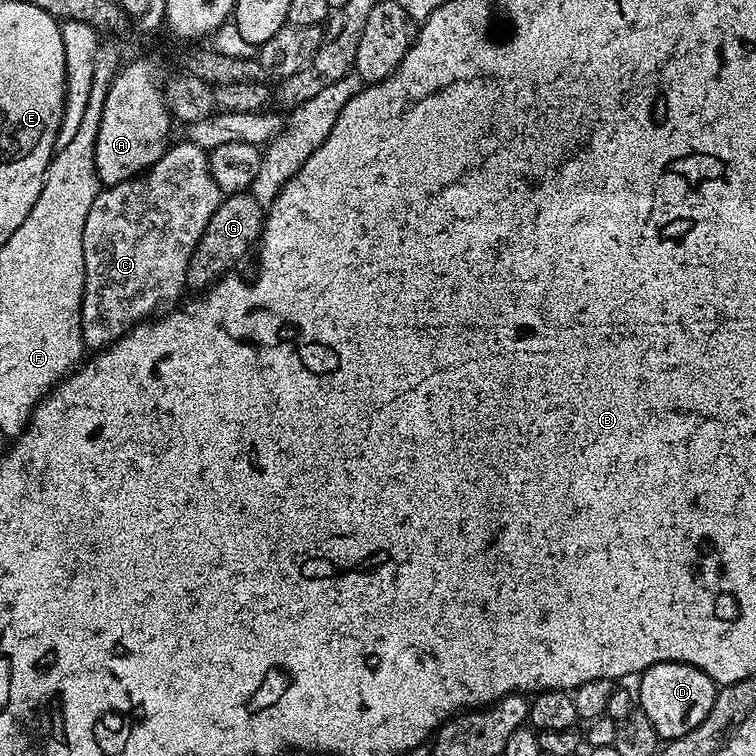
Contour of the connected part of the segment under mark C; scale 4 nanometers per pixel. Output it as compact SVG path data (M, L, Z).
M175 144L165 150L147 172L101 190L94 198L94 206L90 206L90 214L86 214L86 226L82 230L84 293L80 307L85 349L107 348L134 325L143 324L161 310L175 305L172 303L181 299L180 291L185 291L186 270L194 246L198 246L198 238L202 238L202 230L206 230L206 222L210 222L210 214L218 210L222 193L210 174L208 152L196 144Z

